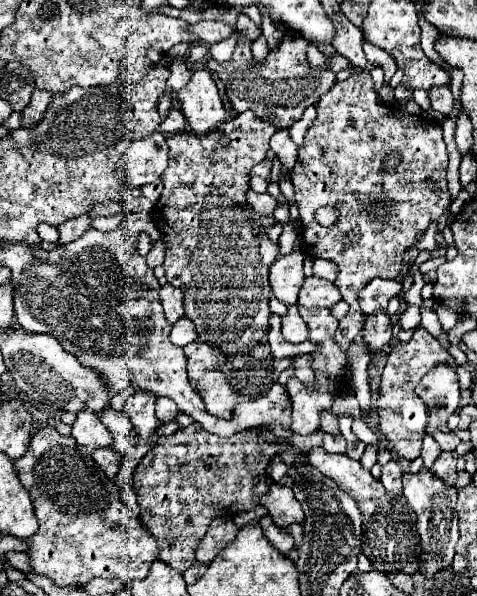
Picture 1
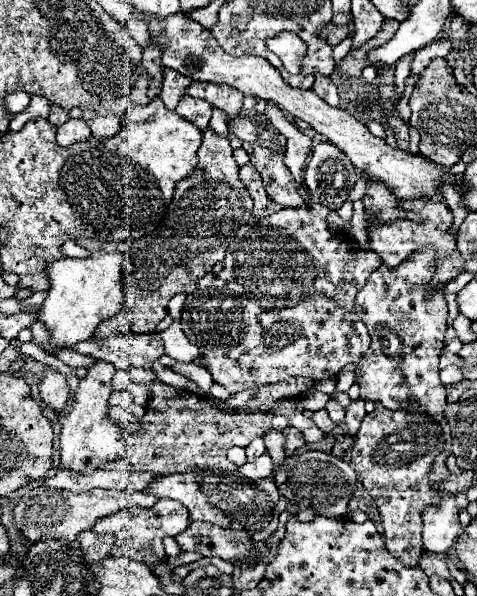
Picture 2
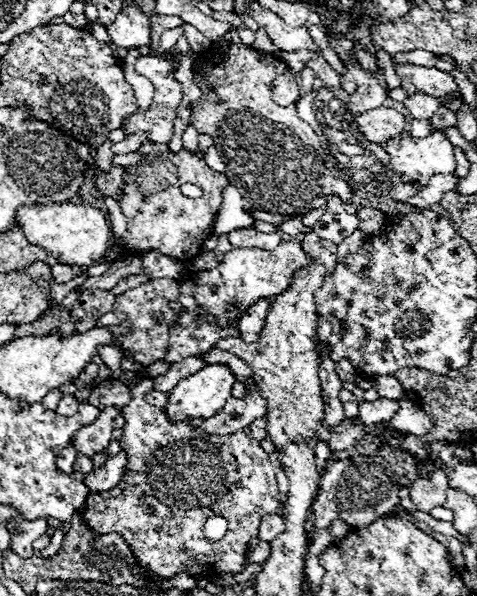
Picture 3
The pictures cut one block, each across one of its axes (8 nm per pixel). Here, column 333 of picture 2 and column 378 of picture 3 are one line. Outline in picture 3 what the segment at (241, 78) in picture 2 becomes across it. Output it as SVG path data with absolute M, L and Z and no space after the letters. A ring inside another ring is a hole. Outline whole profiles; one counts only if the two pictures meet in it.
M378 106L374 110L366 110L356 118L360 132L376 144L384 144L390 136L398 136L404 132L406 118L394 108Z

